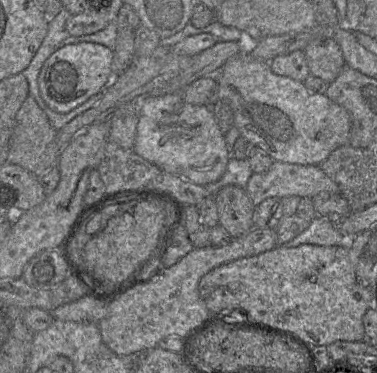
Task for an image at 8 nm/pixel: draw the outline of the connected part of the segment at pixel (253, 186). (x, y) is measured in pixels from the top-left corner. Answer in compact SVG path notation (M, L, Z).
M274 161L263 173L254 173L245 191L256 207L267 198L312 198L320 192L340 193L337 184L317 165Z

